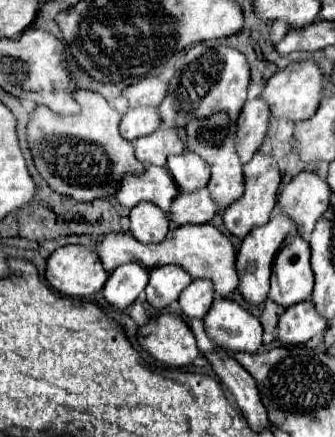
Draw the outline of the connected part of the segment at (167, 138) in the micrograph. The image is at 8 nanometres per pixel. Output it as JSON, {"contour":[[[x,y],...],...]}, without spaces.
{"contour":[[[159,128],[157,132],[137,138],[135,142],[135,154],[145,166],[165,166],[167,156],[171,154],[181,154],[183,152],[183,142],[179,140],[175,130],[165,130]]]}

